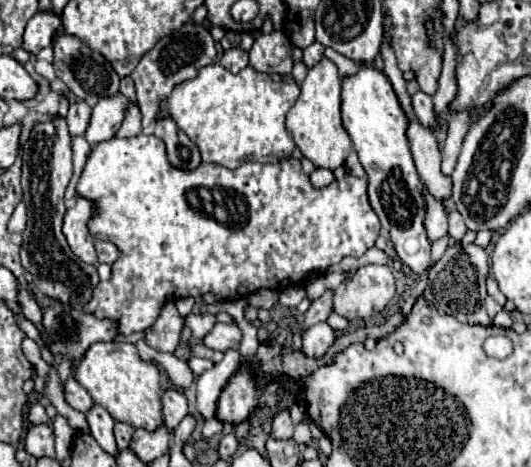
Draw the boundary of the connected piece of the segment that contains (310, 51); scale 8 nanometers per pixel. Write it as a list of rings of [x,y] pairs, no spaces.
[[[313,42],[311,46],[307,46],[303,50],[303,62],[305,62],[307,68],[311,68],[313,64],[317,64],[321,58],[323,58],[323,46],[319,42]]]

